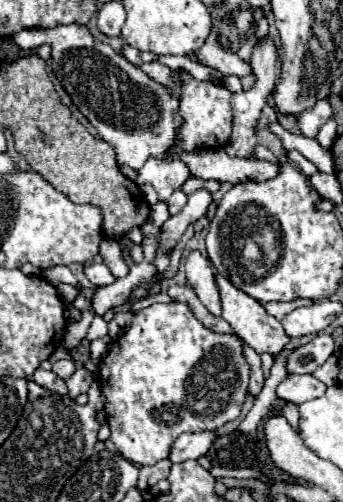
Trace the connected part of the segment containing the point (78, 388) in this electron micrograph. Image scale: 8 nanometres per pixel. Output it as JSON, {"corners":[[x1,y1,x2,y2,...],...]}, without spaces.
{"corners":[[78,368,78,370,66,380,68,396,70,396,72,400,76,400,80,394,86,394,88,388,90,388,90,384,92,384,92,380,94,380,92,372,88,372,86,368]]}

